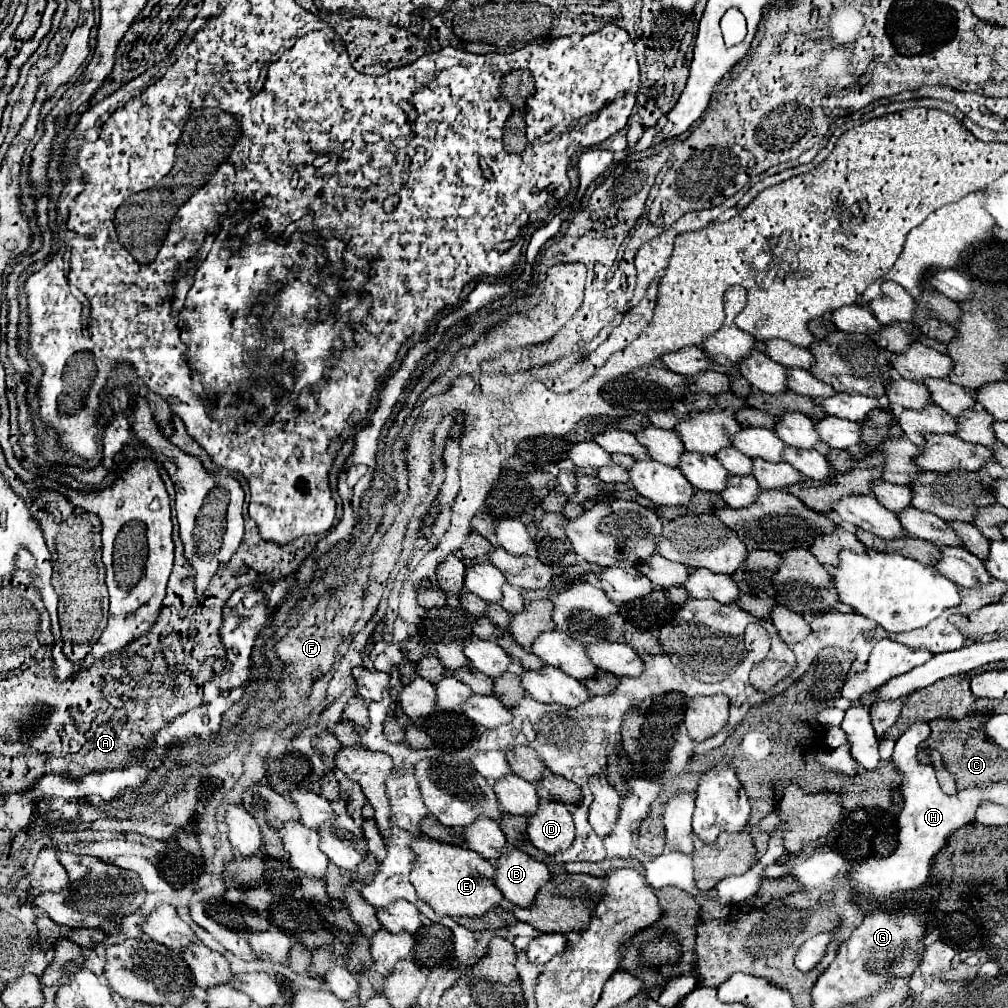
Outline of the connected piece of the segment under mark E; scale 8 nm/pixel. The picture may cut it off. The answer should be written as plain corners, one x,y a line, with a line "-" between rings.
415,838
411,842
411,852
415,854
411,884
415,886
419,900
427,902
437,914
453,918
483,916
503,900
503,894
493,884
495,868
473,850
465,850
431,838

